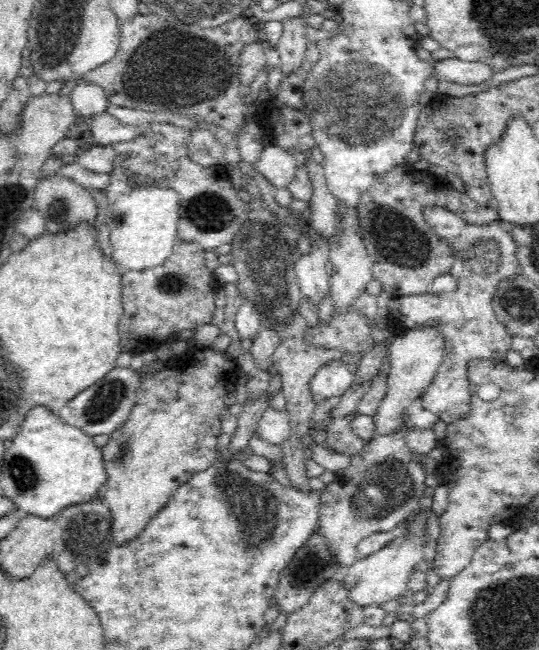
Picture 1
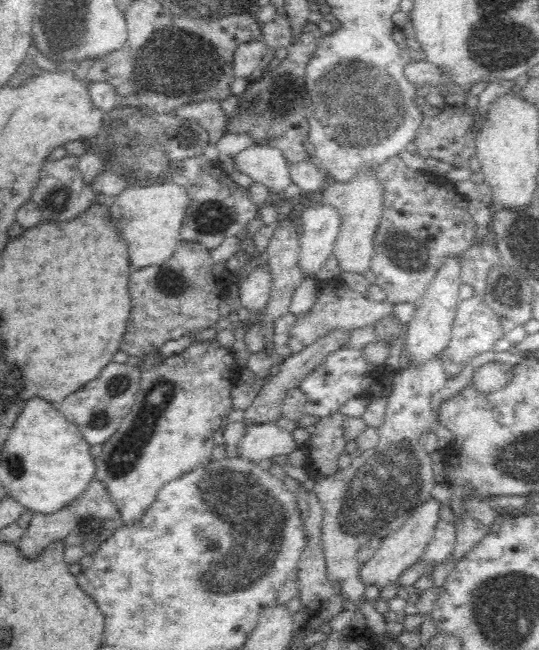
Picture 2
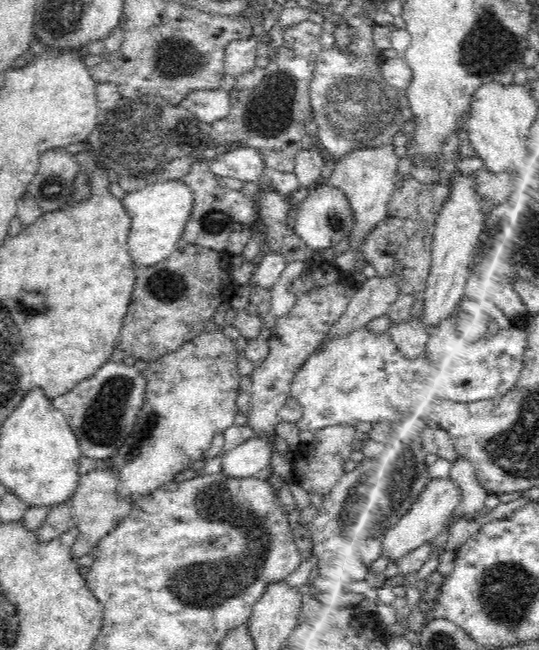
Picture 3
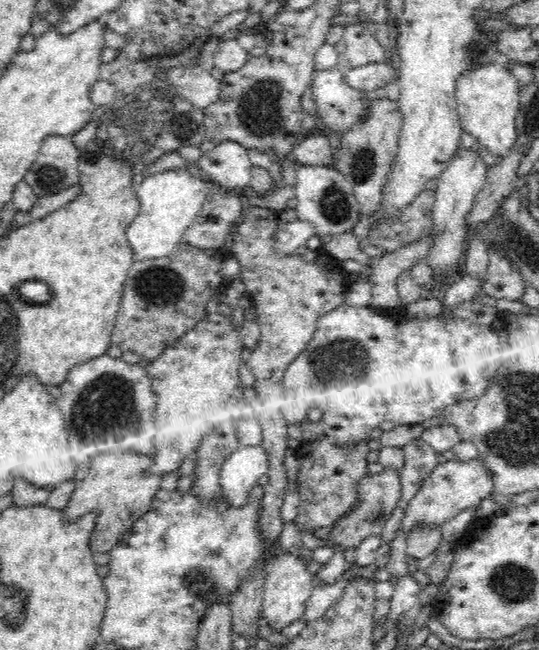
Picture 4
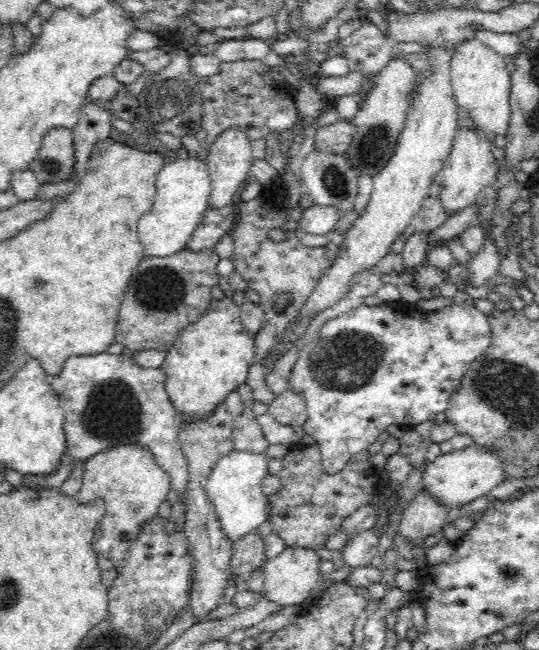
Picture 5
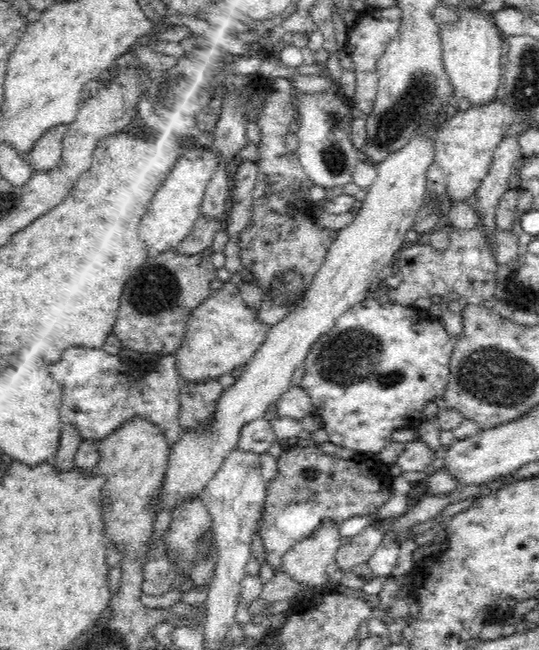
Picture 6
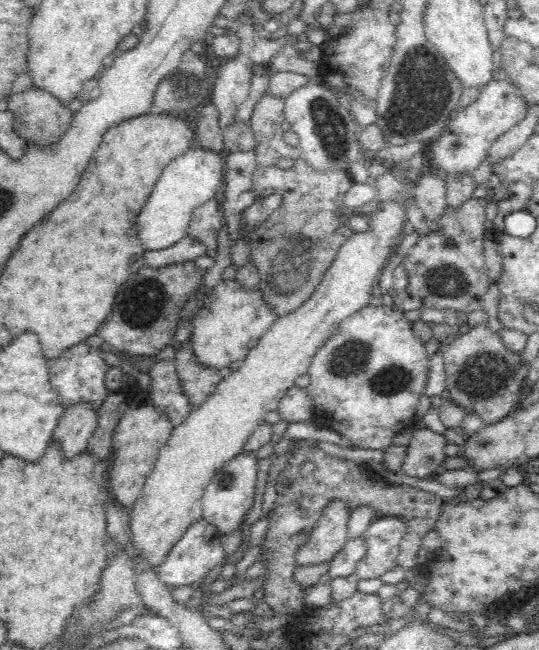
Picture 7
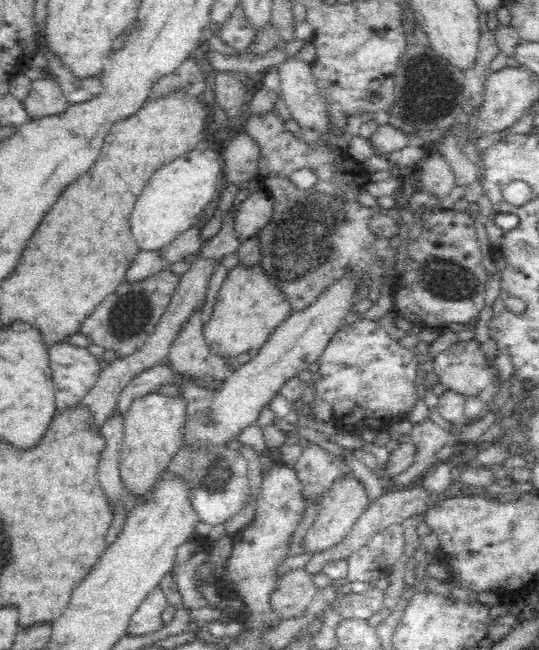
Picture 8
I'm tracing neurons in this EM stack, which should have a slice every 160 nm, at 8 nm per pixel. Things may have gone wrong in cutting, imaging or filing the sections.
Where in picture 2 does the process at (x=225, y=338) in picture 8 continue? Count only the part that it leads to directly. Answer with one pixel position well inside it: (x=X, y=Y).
(x=170, y=430)

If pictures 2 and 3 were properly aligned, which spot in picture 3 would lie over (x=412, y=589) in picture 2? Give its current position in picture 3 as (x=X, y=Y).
(x=413, y=586)

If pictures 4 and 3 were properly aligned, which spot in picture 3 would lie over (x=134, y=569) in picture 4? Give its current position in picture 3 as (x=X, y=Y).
(x=128, y=573)

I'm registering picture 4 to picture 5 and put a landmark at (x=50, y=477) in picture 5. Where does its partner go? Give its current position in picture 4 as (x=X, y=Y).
(x=54, y=474)

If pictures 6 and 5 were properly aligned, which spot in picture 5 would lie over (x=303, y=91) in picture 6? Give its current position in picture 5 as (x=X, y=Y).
(x=301, y=94)

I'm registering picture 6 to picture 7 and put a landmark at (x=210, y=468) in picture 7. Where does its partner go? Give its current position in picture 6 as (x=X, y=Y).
(x=212, y=465)

